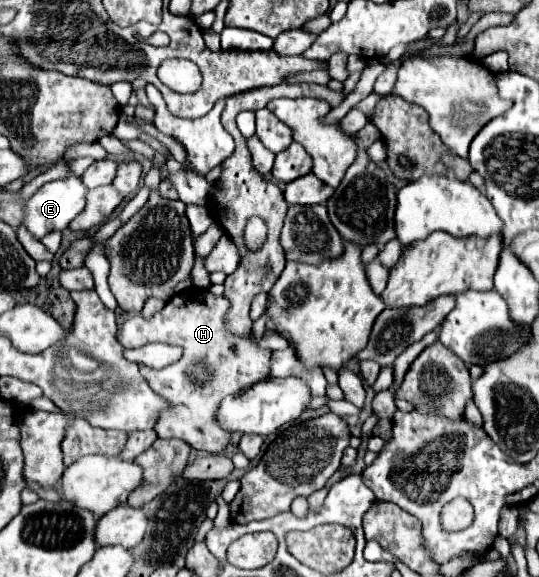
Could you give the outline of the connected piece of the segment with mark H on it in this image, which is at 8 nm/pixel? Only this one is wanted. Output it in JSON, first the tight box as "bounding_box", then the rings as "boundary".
{"bounding_box":[118,288,272,454],"boundary":[[[188,288],[172,296],[152,318],[144,318],[142,314],[128,316],[118,330],[118,342],[124,348],[140,348],[148,342],[166,342],[184,350],[178,362],[162,370],[150,370],[140,364],[140,372],[148,380],[150,388],[174,406],[160,414],[154,430],[160,438],[180,438],[192,448],[210,454],[222,454],[232,436],[228,430],[222,430],[214,418],[222,398],[250,388],[270,376],[272,350],[260,348],[254,342],[252,330],[242,336],[230,332],[226,328],[228,310],[230,300],[226,296],[216,296],[202,288]]]}

